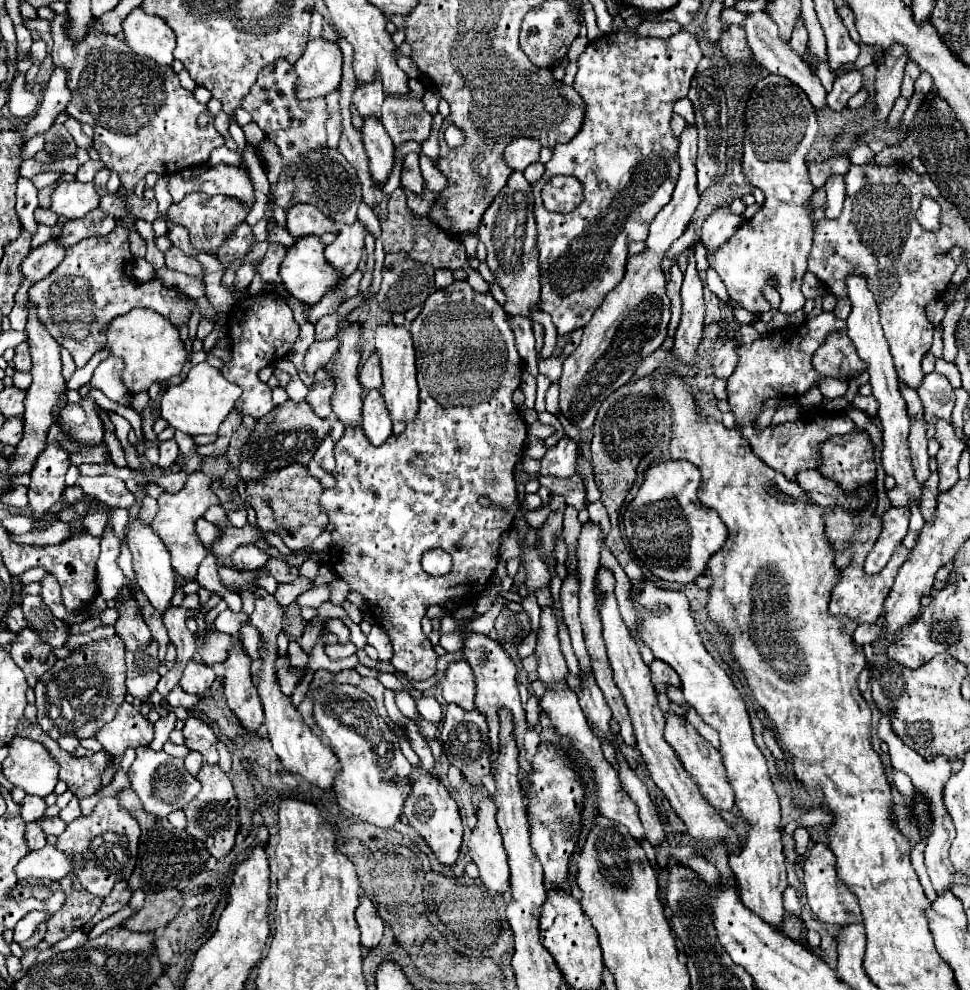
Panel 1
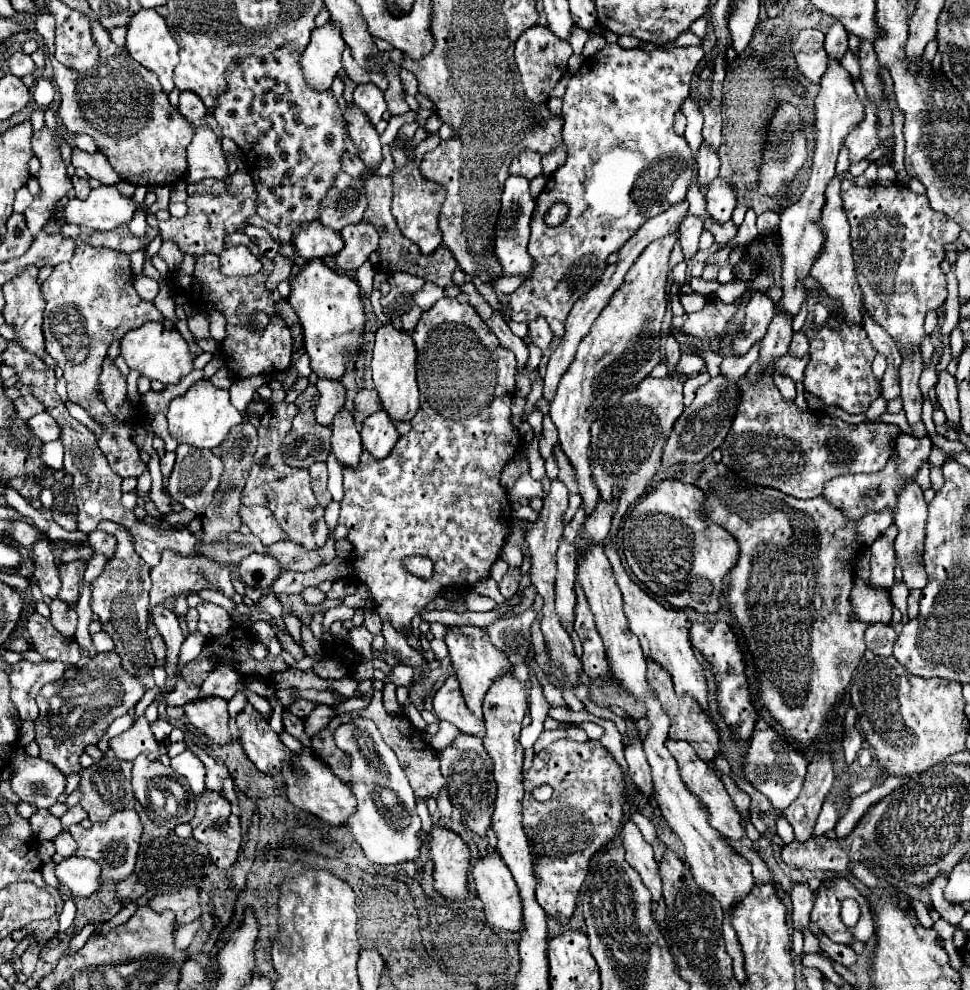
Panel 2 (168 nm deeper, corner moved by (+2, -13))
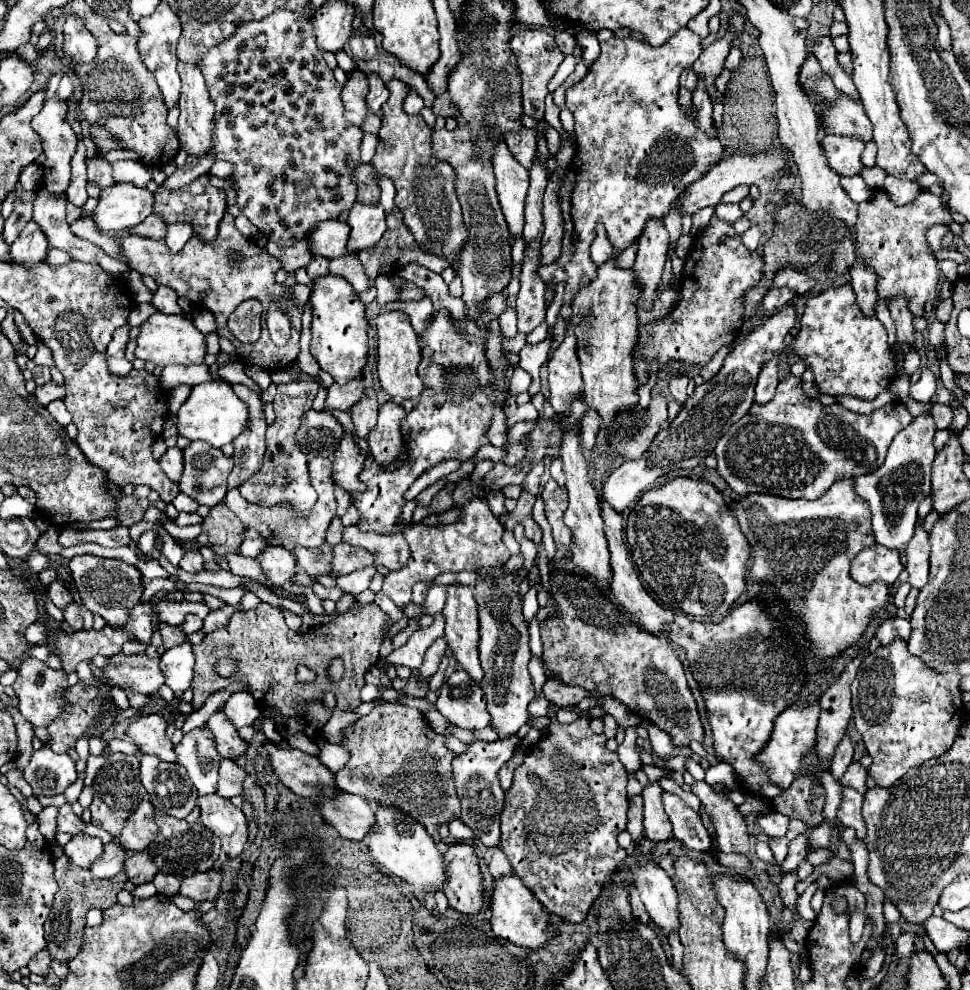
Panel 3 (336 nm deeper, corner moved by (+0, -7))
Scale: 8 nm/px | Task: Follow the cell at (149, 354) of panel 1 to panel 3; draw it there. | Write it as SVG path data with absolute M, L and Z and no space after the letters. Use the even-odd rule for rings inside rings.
M153 313L139 329L135 357L143 359L143 361L153 361L159 367L203 363L203 357L205 357L205 341L203 339L205 339L205 335L195 329L191 319L185 319L181 315Z

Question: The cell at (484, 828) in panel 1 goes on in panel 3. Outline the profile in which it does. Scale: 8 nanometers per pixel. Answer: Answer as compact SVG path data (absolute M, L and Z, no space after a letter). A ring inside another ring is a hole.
M515 873L503 875L493 881L493 893L489 899L491 907L491 929L495 937L503 937L511 943L523 945L523 947L541 947L545 941L549 941L551 931L549 931L549 915L543 913L543 905L535 899L533 893L521 883L521 879Z

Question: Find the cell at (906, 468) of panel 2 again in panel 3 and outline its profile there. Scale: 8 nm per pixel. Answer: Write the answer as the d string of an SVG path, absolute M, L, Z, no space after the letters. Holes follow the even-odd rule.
M920 415L897 433L881 469L875 469L865 477L853 477L855 493L865 499L873 511L875 541L885 547L903 549L909 537L913 535L913 527L917 523L917 507L921 499L929 495L931 489L931 463L935 459L932 439L935 433L933 417Z

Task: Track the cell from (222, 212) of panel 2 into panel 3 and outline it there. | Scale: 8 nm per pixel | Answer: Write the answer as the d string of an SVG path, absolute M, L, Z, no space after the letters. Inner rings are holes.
M201 175L189 185L181 187L179 191L167 191L159 187L155 193L155 203L153 203L153 213L163 217L167 225L173 225L177 221L187 223L193 227L195 237L201 237L203 241L215 241L217 239L217 227L221 223L221 217L225 215L225 205L227 205L227 195L223 189L217 189L209 183L209 175Z

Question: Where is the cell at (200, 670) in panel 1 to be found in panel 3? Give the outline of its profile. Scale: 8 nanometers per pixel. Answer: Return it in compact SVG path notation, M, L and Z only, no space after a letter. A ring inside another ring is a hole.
M215 711L203 727L213 733L213 739L217 741L217 753L221 757L237 759L245 753L245 741L239 737L237 729L231 725L223 711Z

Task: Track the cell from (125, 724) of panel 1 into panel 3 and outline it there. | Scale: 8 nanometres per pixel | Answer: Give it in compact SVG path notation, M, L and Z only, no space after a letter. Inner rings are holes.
M143 715L129 723L127 737L139 747L141 753L153 753L161 757L161 761L171 763L175 761L175 753L171 739L167 739L165 735L165 727L167 721L163 719L163 715Z

